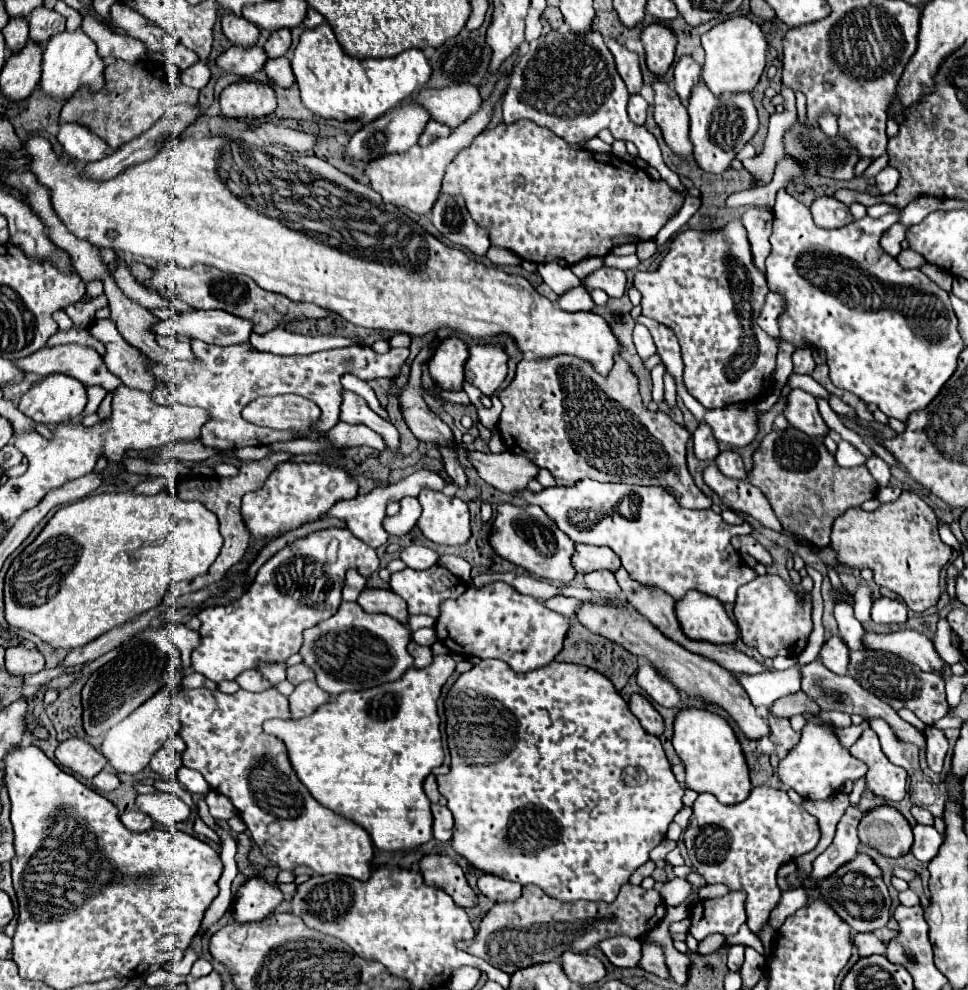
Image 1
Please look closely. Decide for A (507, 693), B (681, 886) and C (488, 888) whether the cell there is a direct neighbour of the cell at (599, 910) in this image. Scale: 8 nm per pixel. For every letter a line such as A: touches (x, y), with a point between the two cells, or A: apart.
A: touches (577, 900)
B: touches (662, 899)
C: touches (511, 900)

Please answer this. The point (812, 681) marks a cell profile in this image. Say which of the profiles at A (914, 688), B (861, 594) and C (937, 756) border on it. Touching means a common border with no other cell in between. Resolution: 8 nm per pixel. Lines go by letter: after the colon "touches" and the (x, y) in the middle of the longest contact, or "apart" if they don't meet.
A: touches (871, 691)
B: apart
C: touches (926, 738)

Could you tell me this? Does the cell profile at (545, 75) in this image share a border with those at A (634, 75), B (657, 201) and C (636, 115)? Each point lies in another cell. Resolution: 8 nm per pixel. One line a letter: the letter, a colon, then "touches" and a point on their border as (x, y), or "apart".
A: touches (616, 68)
B: touches (541, 127)
C: touches (629, 116)

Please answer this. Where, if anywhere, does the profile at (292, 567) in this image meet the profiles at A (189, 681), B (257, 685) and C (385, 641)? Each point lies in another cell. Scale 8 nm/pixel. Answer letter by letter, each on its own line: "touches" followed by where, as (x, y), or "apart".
A: touches (203, 675)
B: touches (245, 670)
C: touches (317, 624)

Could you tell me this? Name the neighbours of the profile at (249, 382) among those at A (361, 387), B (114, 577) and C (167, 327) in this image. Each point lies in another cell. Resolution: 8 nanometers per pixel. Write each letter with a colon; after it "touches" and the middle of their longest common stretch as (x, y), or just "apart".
A: touches (353, 375)
B: apart
C: touches (217, 344)

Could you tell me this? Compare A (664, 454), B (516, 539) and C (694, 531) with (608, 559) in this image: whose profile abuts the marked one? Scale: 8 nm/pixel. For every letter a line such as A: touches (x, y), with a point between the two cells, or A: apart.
A: apart
B: touches (570, 559)
C: touches (602, 546)

